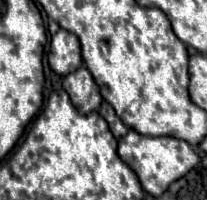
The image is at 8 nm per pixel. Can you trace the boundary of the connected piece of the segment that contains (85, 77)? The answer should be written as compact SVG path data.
M82 65L76 71L68 73L62 81L64 91L70 95L72 103L76 105L76 109L80 113L92 113L100 107L102 103L102 95L100 89L96 85L96 81L92 79L90 71Z

